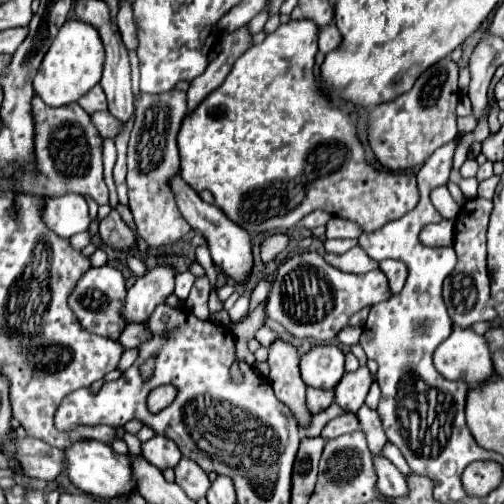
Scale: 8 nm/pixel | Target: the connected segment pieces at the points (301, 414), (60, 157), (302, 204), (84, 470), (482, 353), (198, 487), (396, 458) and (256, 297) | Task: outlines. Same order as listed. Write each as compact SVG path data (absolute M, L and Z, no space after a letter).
M281 338L269 348L269 382L275 390L275 396L293 412L299 426L307 428L311 424L311 412L305 404L307 386L299 374L299 354L297 348Z
M39 96L33 98L35 116L35 158L37 168L17 176L19 188L47 198L69 192L89 194L97 204L107 204L109 192L103 182L103 138L91 122L91 116L75 102L63 108L47 108Z
M291 20L287 24L281 24L275 32L267 34L265 42L251 46L235 64L233 70L229 72L229 76L225 78L225 82L221 84L221 88L217 88L215 92L211 92L197 108L195 112L191 112L183 124L181 124L181 132L177 136L179 142L179 152L181 152L181 176L183 180L197 192L201 190L209 190L215 196L215 204L241 228L245 228L247 232L267 232L267 230L287 230L293 228L295 224L299 224L309 212L313 210L325 210L331 216L339 216L345 220L351 220L355 224L361 226L363 232L375 232L377 228L385 226L387 222L393 222L397 218L401 218L403 214L407 214L411 208L415 208L415 204L419 202L419 188L415 184L415 176L413 174L395 174L395 172L379 172L375 170L367 158L365 158L365 146L359 142L357 136L357 126L351 120L351 116L335 102L329 100L329 96L325 96L321 92L321 86L313 74L313 66L315 66L315 54L319 52L317 48L317 34L319 34L319 26L311 20Z
M95 440L77 442L65 450L65 456L67 456L67 476L83 492L89 492L99 498L127 498L137 490L129 456L117 454L105 442L95 442Z
M455 328L435 350L433 362L437 372L447 376L447 380L483 384L483 380L493 380L497 376L491 364L487 338L471 328Z
M181 458L181 462L175 466L175 482L193 500L205 496L211 486L207 472L195 460L189 460L189 458Z
M389 442L389 444L383 448L383 454L385 454L385 458L387 458L387 460L391 460L391 462L393 462L393 464L395 464L395 466L405 474L405 476L409 476L409 474L411 474L411 468L409 468L407 460L405 460L405 458L403 458L403 454L399 452L399 448L395 448L395 444L391 444L391 442Z
M261 280L259 284L257 284L257 288L251 292L251 296L249 296L249 312L247 312L247 316L269 296L269 282L267 280Z

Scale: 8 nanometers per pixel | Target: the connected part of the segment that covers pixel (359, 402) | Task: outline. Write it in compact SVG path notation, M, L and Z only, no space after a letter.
M361 366L357 372L345 374L335 388L335 402L349 412L357 412L363 406L373 380L375 378L371 376L367 366Z

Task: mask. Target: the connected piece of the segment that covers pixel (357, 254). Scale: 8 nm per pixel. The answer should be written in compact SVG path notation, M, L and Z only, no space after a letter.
M359 246L351 248L345 254L325 254L325 260L333 268L341 268L347 274L365 274L365 272L371 272L371 270L379 268L379 262L369 258L365 254L365 250L359 248Z

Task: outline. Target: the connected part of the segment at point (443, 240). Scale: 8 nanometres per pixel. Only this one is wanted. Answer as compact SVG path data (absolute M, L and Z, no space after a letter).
M441 220L439 224L427 224L419 235L421 243L431 247L453 246L455 228L451 220Z

